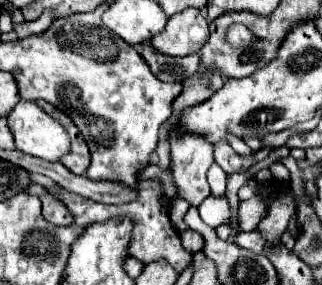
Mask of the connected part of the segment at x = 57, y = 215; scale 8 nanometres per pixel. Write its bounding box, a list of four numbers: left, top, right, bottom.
[28,183,72,227]

